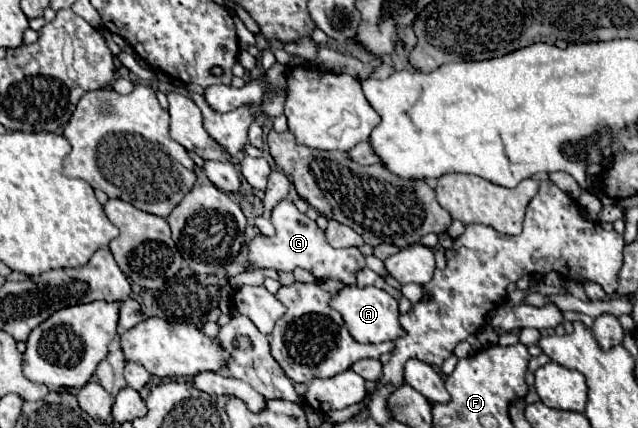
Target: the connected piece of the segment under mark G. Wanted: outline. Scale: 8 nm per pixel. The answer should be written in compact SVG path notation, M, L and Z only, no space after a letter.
M281 201L273 213L271 223L275 225L275 237L255 237L247 245L247 259L251 267L259 269L277 269L277 271L293 271L295 267L303 267L315 275L315 279L335 279L345 285L353 285L357 273L365 267L365 257L357 247L335 249L327 243L325 231L317 227L305 213L301 213L291 201Z

